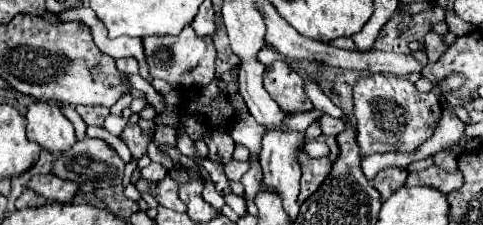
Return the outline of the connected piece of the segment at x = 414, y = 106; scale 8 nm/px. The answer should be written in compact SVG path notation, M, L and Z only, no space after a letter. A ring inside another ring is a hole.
M376 73L358 79L358 83L354 85L354 117L360 157L388 151L414 153L426 139L434 135L434 129L442 119L440 95L460 89L464 83L464 75L452 73L442 83L434 83L428 93L420 93L416 85L410 83L406 77ZM394 107L402 107L404 111L394 111Z

